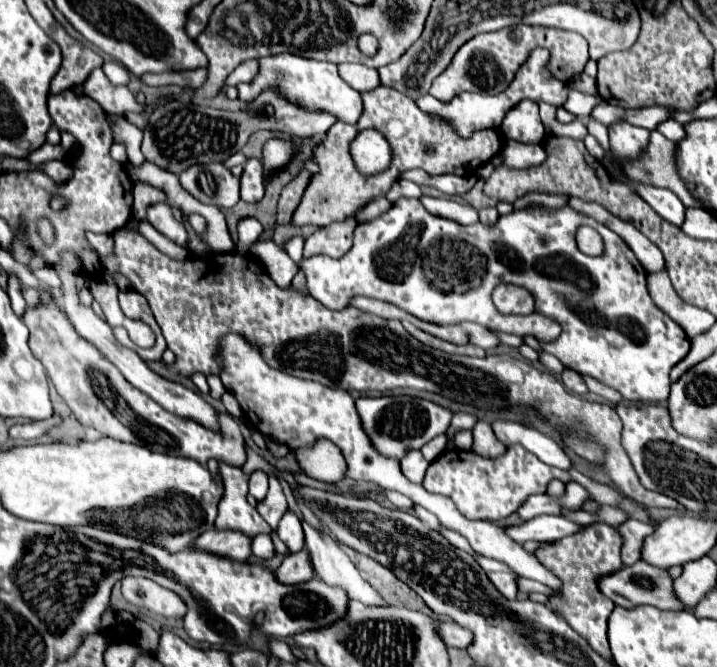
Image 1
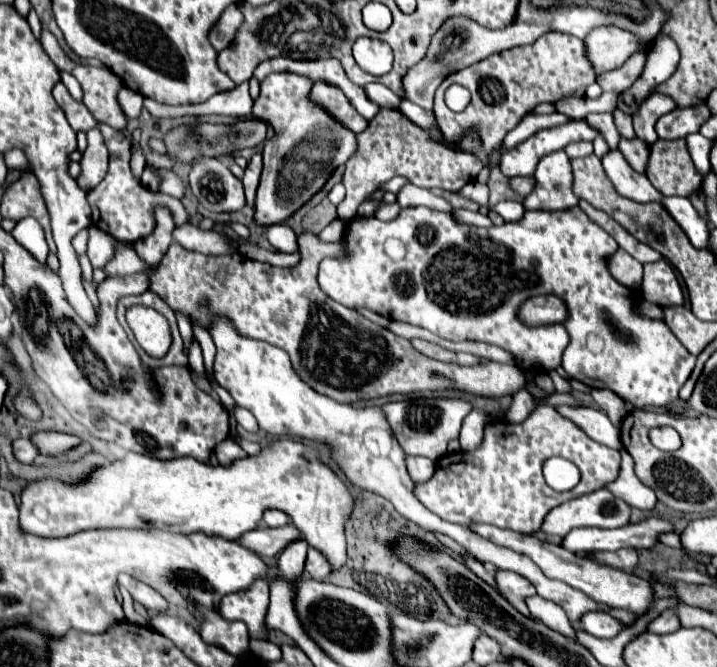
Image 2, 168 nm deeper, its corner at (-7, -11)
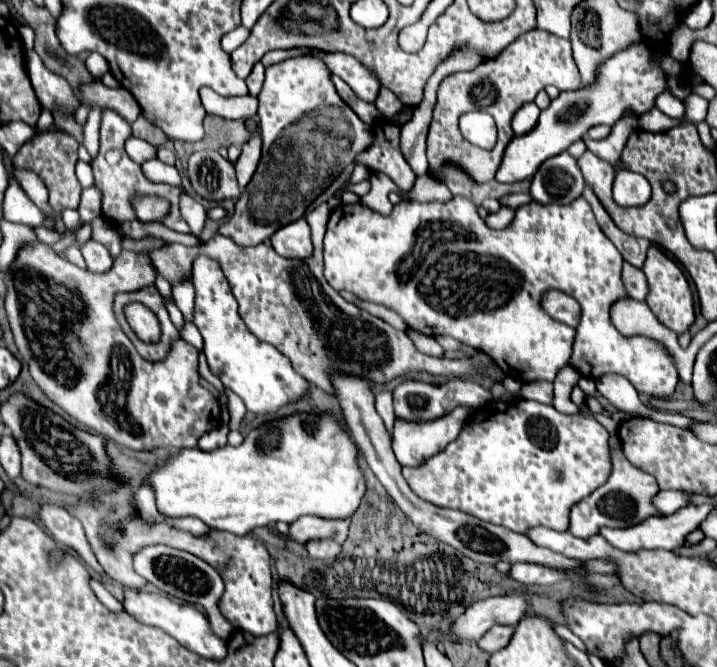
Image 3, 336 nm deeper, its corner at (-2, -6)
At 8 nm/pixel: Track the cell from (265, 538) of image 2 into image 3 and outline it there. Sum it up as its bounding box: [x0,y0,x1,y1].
[288,516,350,544]

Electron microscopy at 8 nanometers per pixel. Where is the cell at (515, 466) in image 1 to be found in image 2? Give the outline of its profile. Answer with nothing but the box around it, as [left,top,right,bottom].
[415,405,619,533]

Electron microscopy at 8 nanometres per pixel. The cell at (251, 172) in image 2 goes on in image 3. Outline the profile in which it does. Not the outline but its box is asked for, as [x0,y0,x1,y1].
[236,134,262,190]

